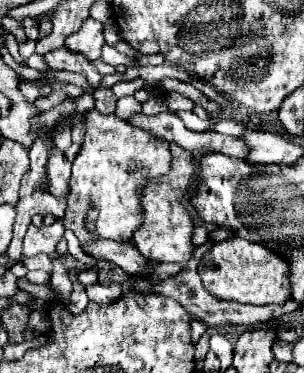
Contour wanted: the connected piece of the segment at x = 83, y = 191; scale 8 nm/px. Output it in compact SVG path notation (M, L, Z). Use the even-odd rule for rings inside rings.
M95 109L85 113L85 137L81 151L77 153L73 161L73 175L71 175L71 193L63 217L65 229L71 229L81 243L93 241L97 237L101 239L113 239L113 241L131 241L131 235L135 227L139 227L141 221L141 207L139 207L139 187L145 183L145 179L159 177L171 169L171 153L165 139L155 139L155 135L147 135L147 131L139 127L131 127L127 121L115 117L115 115L103 115ZM95 209L99 213L97 219L97 237L93 237L85 227L87 213Z

